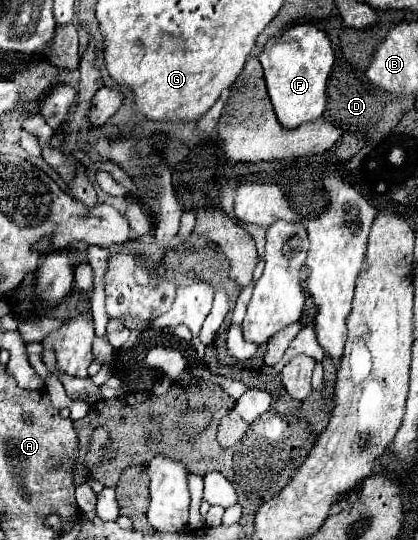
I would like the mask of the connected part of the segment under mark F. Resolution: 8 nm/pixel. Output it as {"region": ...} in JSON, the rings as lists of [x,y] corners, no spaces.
{"region":[[[310,23],[296,25],[280,39],[270,39],[260,53],[264,79],[276,117],[284,129],[296,129],[316,121],[326,107],[326,83],[334,65],[334,49],[324,31]]]}

